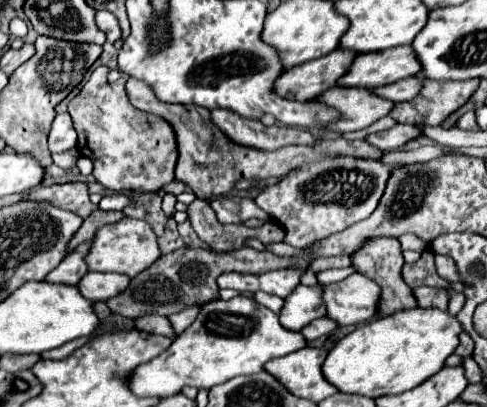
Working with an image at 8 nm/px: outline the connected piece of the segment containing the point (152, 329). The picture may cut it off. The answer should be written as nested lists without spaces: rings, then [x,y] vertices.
[[[150,315],[150,317],[140,317],[136,319],[136,327],[142,329],[142,323],[144,323],[144,329],[148,333],[156,333],[156,335],[162,335],[162,337],[168,337],[168,339],[176,339],[174,331],[172,331],[172,325],[166,317],[158,317],[158,315]]]

